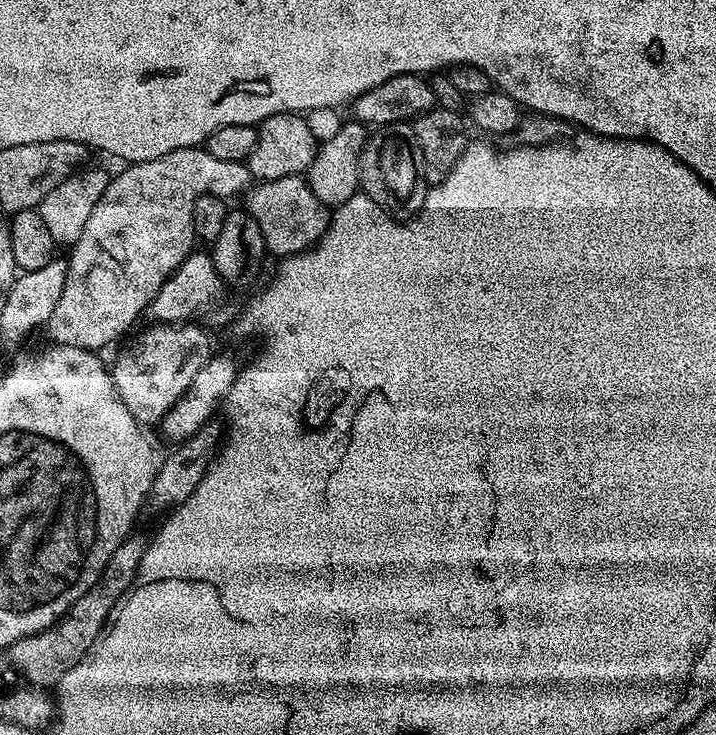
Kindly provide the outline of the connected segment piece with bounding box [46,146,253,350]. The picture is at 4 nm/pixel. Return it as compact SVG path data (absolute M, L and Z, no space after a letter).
M207 147L183 148L150 162L128 164L113 175L106 192L94 206L82 234L71 245L72 257L67 257L68 274L62 288L62 298L50 314L46 331L53 345L101 350L112 344L139 316L145 315L148 303L158 294L175 268L193 251L194 202L203 196L233 198L249 191L252 175L244 162L226 162L214 158Z

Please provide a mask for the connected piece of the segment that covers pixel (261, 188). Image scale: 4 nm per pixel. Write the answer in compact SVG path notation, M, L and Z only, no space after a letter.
M303 175L261 180L247 193L246 199L248 199L247 212L254 218L254 222L258 222L258 230L262 230L265 249L271 255L273 252L276 258L287 258L296 256L299 252L307 252L316 247L316 244L326 234L330 219L329 205L323 204L314 194L314 190L310 190L308 181Z

